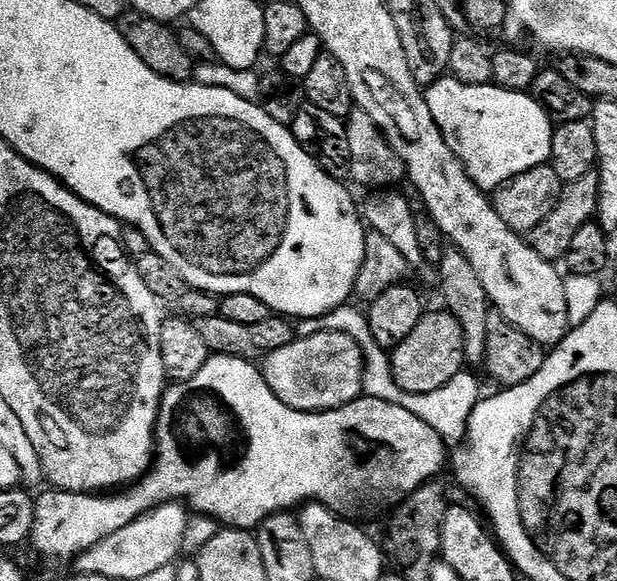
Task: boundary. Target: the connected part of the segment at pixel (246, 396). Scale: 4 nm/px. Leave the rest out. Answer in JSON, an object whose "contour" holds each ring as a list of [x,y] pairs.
{"contour":[[[220,354],[208,358],[205,368],[193,376],[193,380],[185,380],[168,385],[163,391],[163,398],[159,402],[159,419],[155,425],[155,457],[153,465],[138,482],[120,489],[118,492],[96,492],[93,494],[74,494],[65,488],[48,489],[48,494],[38,495],[35,498],[35,513],[31,520],[31,532],[29,541],[35,545],[35,550],[39,554],[44,554],[47,558],[68,558],[74,560],[79,557],[81,552],[93,548],[105,536],[113,536],[125,524],[133,524],[141,515],[156,510],[158,506],[164,506],[167,502],[177,502],[186,504],[195,514],[204,514],[210,518],[216,518],[224,527],[234,528],[236,530],[254,531],[269,516],[294,511],[308,502],[320,502],[322,506],[328,506],[340,516],[355,516],[362,510],[375,510],[378,506],[387,506],[394,508],[411,494],[417,488],[421,488],[427,482],[438,479],[439,473],[443,470],[443,465],[447,462],[448,443],[444,442],[437,432],[425,420],[417,420],[413,412],[405,412],[392,402],[377,400],[360,396],[354,398],[349,404],[345,404],[339,410],[298,410],[289,408],[269,388],[269,384],[263,378],[263,371],[256,363],[237,360],[233,356],[221,356]]]}

